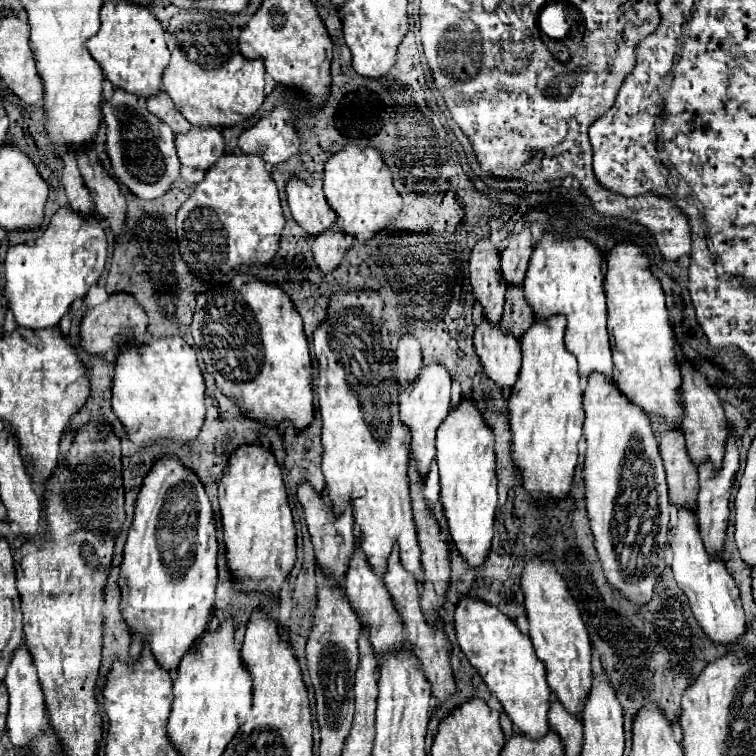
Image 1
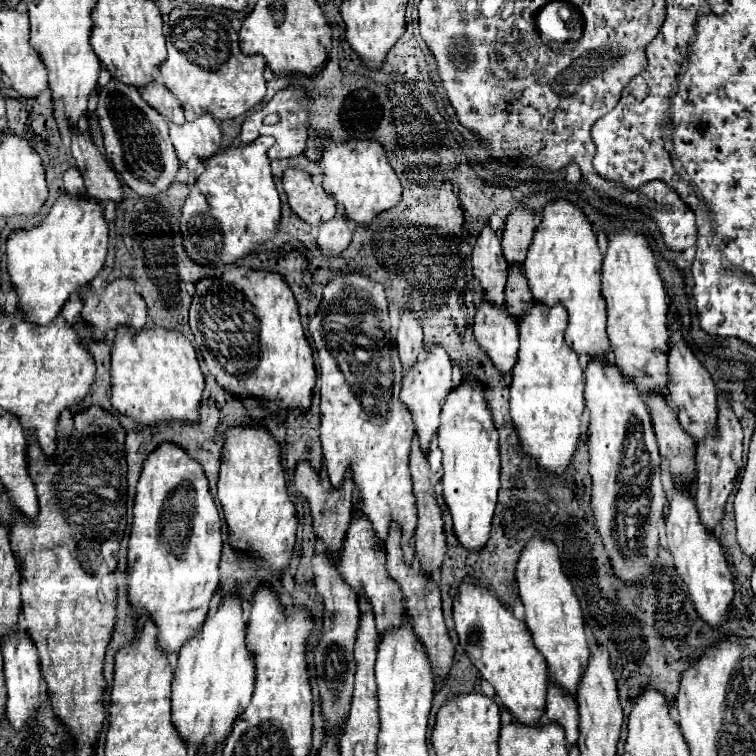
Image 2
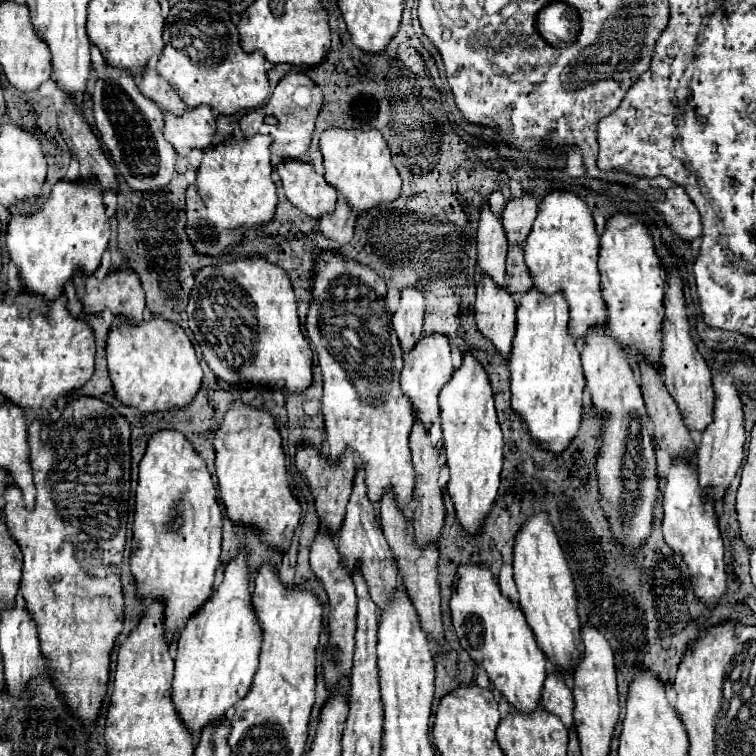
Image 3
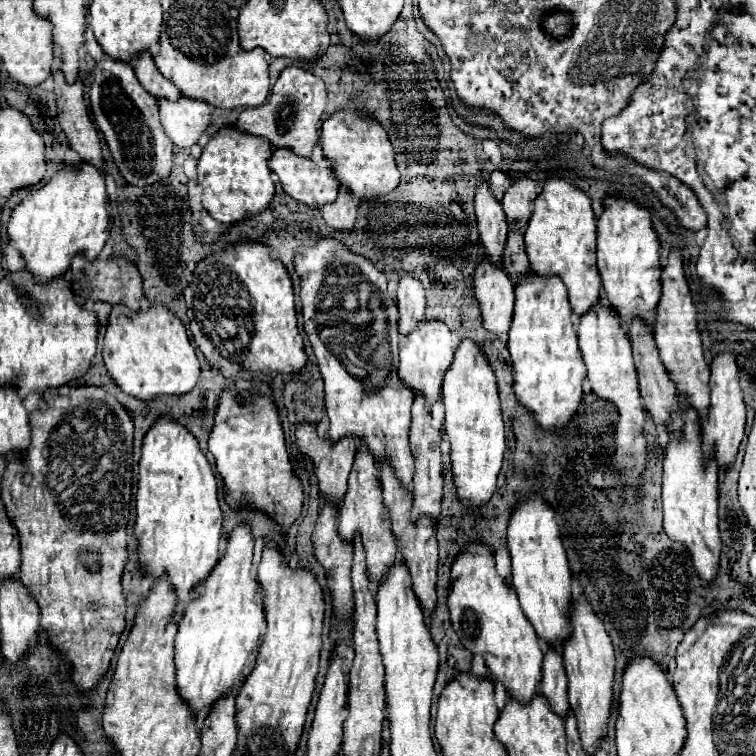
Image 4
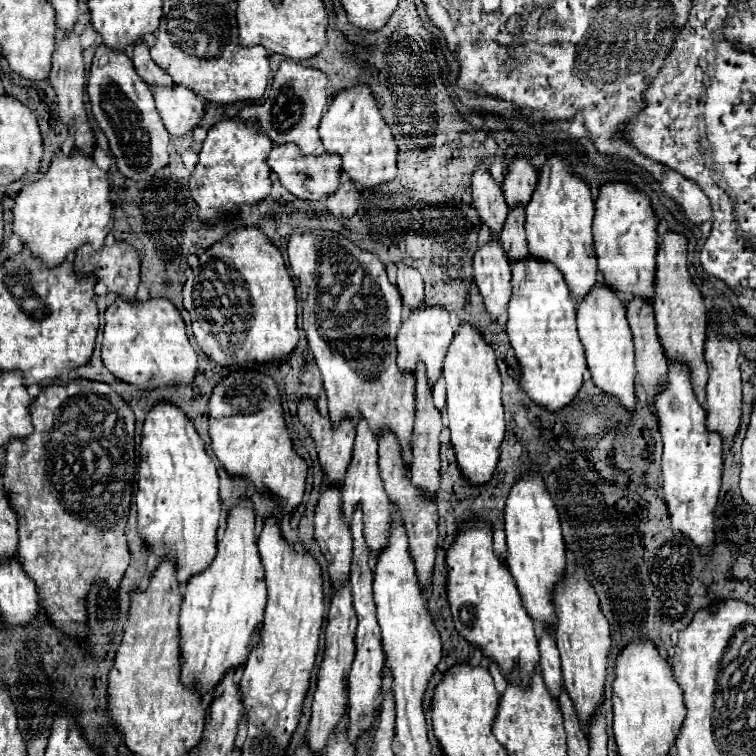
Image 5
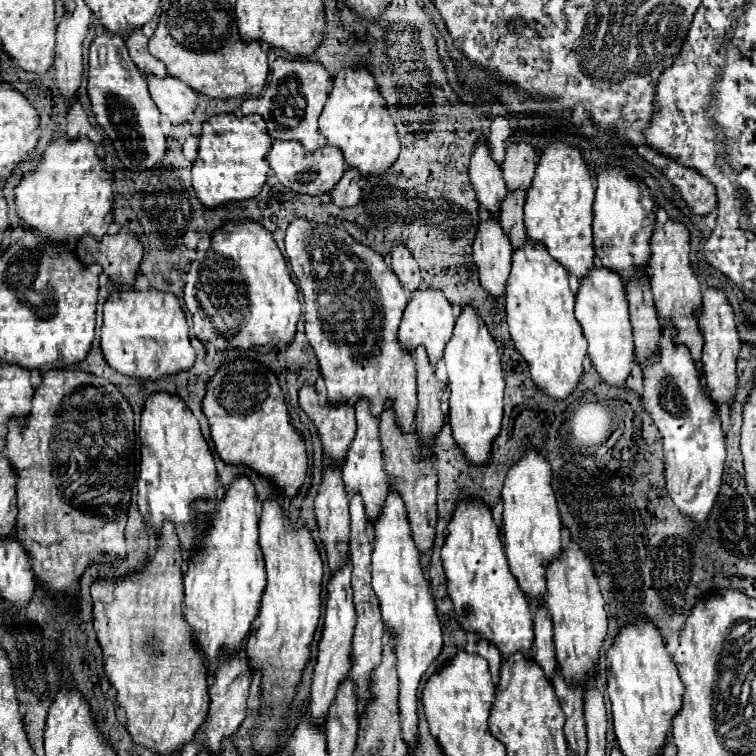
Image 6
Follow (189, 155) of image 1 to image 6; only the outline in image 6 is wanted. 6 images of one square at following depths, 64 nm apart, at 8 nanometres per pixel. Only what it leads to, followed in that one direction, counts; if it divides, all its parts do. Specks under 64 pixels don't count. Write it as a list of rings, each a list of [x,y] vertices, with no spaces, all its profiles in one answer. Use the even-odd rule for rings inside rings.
[[[144,76],[148,90],[158,110],[170,118],[172,124],[192,122],[196,108],[196,92],[174,76]]]

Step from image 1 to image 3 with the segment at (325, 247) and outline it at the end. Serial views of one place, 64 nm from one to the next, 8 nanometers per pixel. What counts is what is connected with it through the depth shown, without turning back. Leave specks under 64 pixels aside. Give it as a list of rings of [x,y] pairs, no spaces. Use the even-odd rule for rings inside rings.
[[[338,198],[336,212],[332,212],[332,216],[320,218],[320,230],[324,232],[324,236],[328,236],[340,244],[350,242],[350,238],[354,234],[354,226],[356,226],[356,214],[352,212],[352,208],[348,208],[344,204],[344,198]]]

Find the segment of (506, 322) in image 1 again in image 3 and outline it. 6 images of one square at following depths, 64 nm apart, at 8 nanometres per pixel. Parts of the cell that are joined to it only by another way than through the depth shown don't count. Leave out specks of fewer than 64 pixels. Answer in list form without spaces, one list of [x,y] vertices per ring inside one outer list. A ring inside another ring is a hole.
[[[510,246],[508,248],[506,286],[512,294],[520,294],[520,292],[526,292],[526,290],[532,288],[532,276],[528,272],[526,262],[524,262],[522,246]]]

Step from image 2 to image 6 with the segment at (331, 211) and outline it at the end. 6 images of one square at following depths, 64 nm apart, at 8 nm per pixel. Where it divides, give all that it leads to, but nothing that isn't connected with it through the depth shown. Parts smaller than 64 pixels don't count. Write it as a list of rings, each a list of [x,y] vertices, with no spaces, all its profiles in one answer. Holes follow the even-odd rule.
[[[274,140],[266,160],[274,170],[276,178],[286,188],[300,194],[310,194],[310,196],[318,196],[332,190],[346,170],[344,154],[340,152],[340,148],[324,146],[324,148],[316,148],[316,152],[308,152],[302,144],[296,144],[296,140]]]

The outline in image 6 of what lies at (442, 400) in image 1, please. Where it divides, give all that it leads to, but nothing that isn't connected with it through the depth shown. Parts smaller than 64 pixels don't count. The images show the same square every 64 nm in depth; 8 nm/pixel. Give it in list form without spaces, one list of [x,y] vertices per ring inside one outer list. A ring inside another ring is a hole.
[[[420,286],[416,288],[416,292],[412,292],[410,302],[404,310],[404,318],[400,324],[400,332],[398,332],[398,340],[402,346],[406,346],[408,350],[414,350],[416,346],[424,344],[430,356],[430,362],[436,364],[438,358],[444,352],[444,346],[448,344],[450,336],[452,336],[452,328],[454,328],[454,310],[452,304],[448,302],[448,298],[442,294],[442,290],[438,288],[430,288],[430,286]]]

